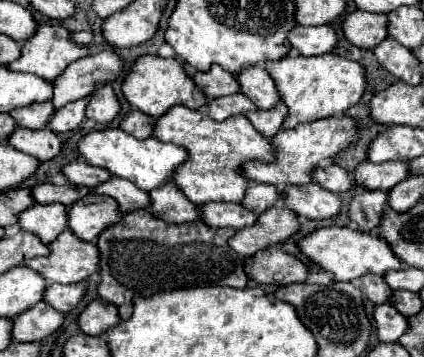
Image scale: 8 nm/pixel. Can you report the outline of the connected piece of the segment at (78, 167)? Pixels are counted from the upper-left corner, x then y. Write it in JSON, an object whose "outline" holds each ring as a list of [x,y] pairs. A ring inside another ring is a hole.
{"outline":[[[75,160],[75,162],[65,164],[61,168],[61,174],[67,178],[67,182],[77,184],[77,186],[89,186],[89,188],[93,188],[93,186],[111,178],[111,174],[107,170],[93,168],[89,164],[85,164],[83,160]]]}

